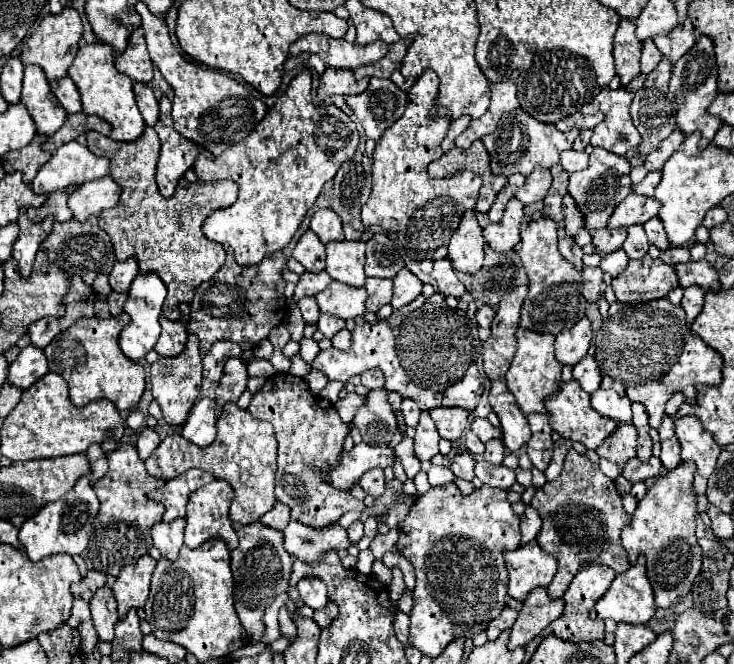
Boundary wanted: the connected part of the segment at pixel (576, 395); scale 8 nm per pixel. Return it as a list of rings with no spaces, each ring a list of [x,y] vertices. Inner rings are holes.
[[[577,381],[561,383],[559,393],[553,395],[553,399],[547,399],[545,405],[547,405],[547,411],[549,411],[551,429],[557,431],[563,439],[571,439],[571,441],[583,443],[587,449],[597,449],[617,429],[617,423],[613,423],[611,419],[601,419],[601,415],[597,415],[591,409],[589,393],[585,393]]]

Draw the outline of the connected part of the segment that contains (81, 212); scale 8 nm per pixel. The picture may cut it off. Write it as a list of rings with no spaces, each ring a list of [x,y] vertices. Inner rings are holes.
[[[107,175],[99,181],[89,181],[77,187],[69,195],[69,207],[73,211],[73,217],[81,223],[87,221],[91,215],[99,215],[103,209],[111,209],[119,201],[119,185]]]

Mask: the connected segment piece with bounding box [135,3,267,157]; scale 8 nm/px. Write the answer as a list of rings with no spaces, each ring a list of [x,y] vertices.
[[[145,3],[135,5],[137,13],[141,15],[141,27],[145,31],[145,41],[151,61],[157,65],[165,81],[173,87],[175,99],[173,99],[173,127],[189,141],[201,145],[203,149],[211,151],[215,157],[219,157],[225,149],[229,149],[233,143],[239,143],[245,139],[257,123],[265,117],[267,107],[261,99],[253,97],[247,87],[233,77],[211,71],[207,67],[201,67],[199,63],[187,59],[171,41],[167,25],[161,17],[155,17],[151,11],[147,11]]]

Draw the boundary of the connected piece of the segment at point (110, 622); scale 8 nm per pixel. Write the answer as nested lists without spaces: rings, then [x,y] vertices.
[[[101,587],[97,595],[91,599],[91,615],[93,615],[93,625],[101,641],[113,641],[113,629],[117,623],[117,603],[113,599],[113,593],[109,587]]]

